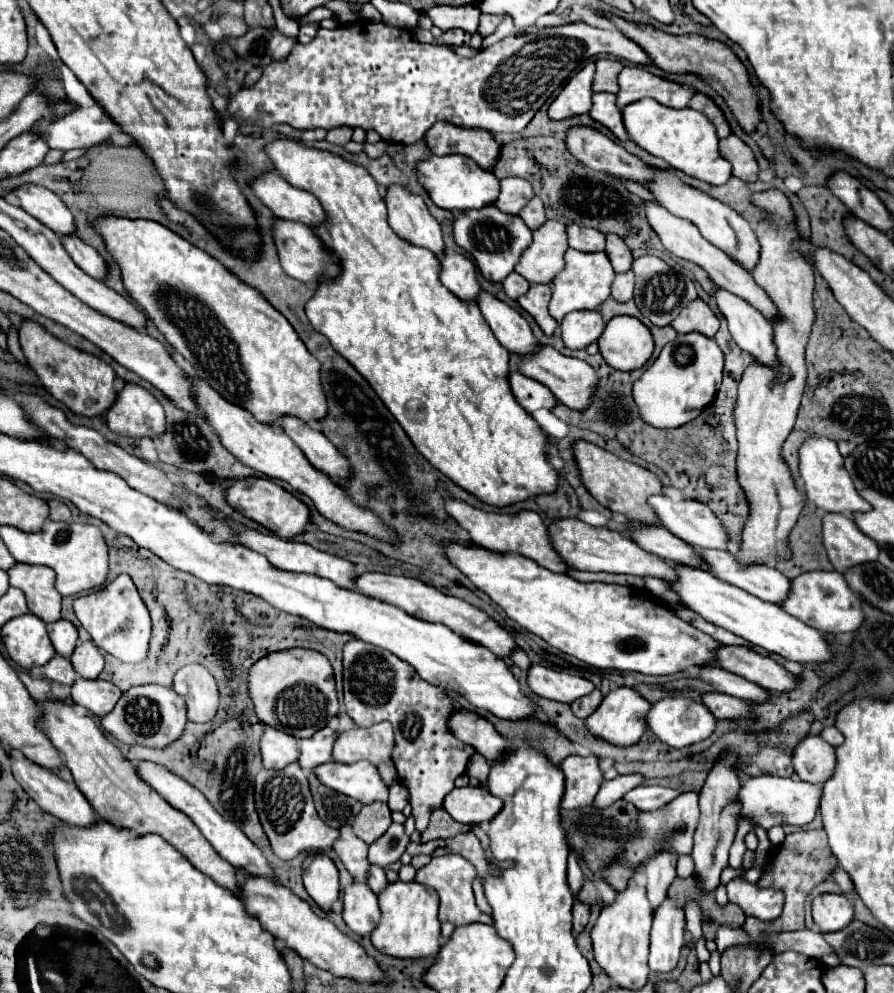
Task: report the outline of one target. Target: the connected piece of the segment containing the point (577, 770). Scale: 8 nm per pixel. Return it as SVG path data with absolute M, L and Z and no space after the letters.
M567 756L561 762L561 770L565 774L565 796L561 808L577 810L589 806L603 782L599 760L595 756Z

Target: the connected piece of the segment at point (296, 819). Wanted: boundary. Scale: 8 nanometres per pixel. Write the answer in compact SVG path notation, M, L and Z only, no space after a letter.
M295 762L283 770L261 770L255 778L255 806L261 826L271 842L271 850L281 860L293 860L299 852L331 850L339 840L339 830L327 826L315 812L307 776Z

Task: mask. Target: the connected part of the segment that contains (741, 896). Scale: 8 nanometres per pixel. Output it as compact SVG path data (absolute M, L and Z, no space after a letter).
M733 878L727 884L727 894L729 902L741 906L747 916L759 920L773 920L783 908L783 894L779 890L761 890L741 878Z

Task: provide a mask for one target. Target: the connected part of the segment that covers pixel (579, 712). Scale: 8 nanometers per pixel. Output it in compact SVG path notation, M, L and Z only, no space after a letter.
M595 688L591 694L587 694L587 696L579 698L579 700L575 700L575 702L571 702L571 710L573 710L573 714L577 718L587 718L601 704L601 700L603 700L603 694Z

